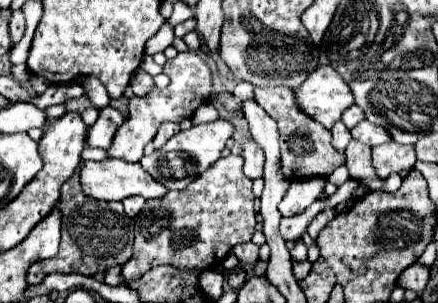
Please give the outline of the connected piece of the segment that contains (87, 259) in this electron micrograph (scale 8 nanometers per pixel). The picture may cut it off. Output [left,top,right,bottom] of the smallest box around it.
[27,172,133,284]

